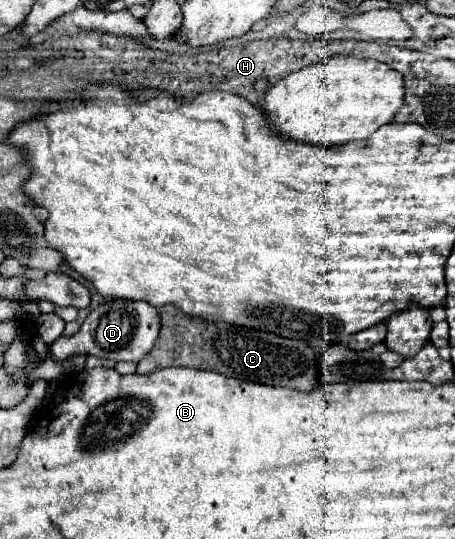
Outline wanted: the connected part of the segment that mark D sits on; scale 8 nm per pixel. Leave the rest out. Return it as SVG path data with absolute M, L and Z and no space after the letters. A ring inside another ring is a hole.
M110 300L98 308L94 308L84 320L82 328L74 336L60 336L54 344L50 344L50 356L56 362L64 362L74 356L100 356L114 362L134 362L138 364L154 346L160 332L160 314L148 302L134 300Z

